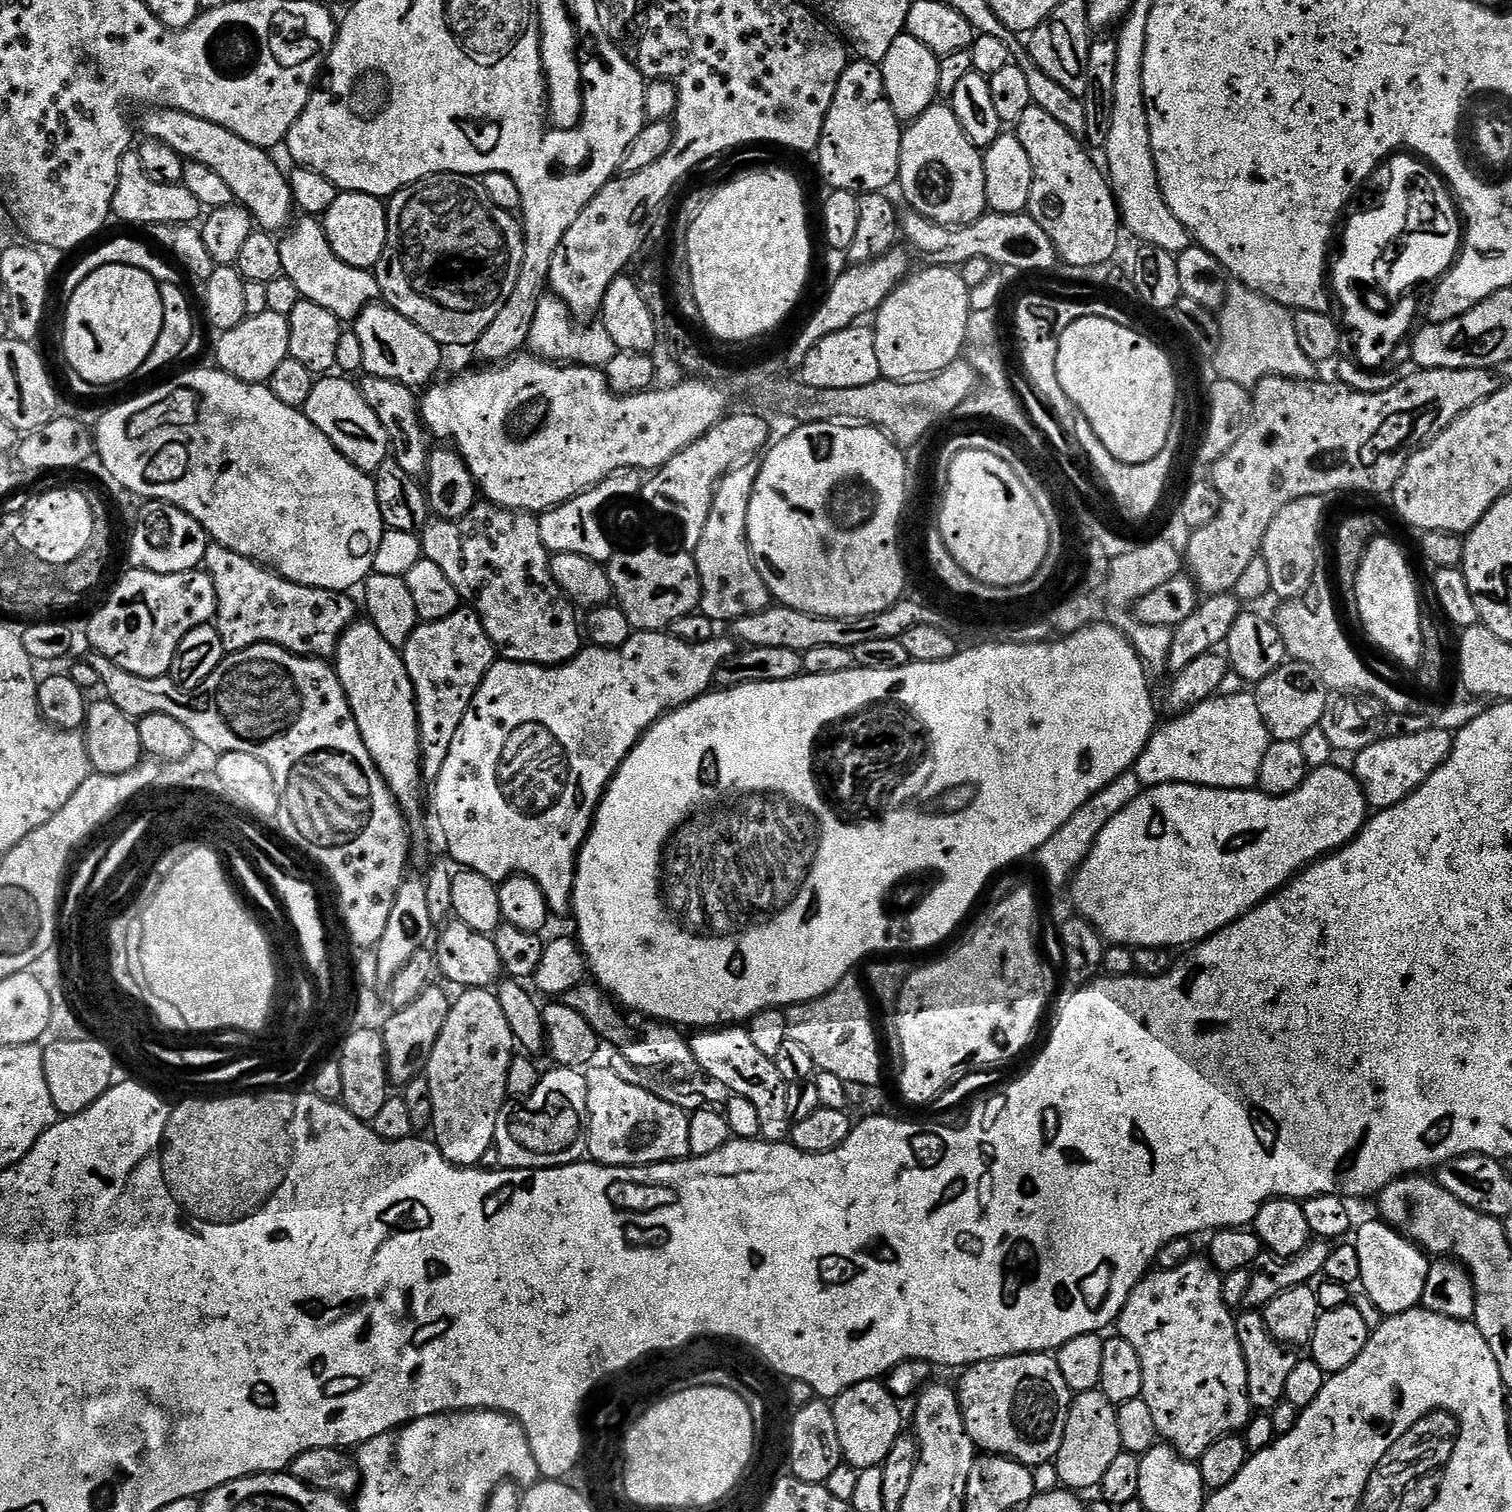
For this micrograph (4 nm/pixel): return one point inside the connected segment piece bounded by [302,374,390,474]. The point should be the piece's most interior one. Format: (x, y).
(338, 408)

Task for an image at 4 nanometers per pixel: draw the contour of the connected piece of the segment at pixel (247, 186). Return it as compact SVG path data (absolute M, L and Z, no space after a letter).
M173 108L152 110L147 114L149 116L144 120L143 135L165 144L185 162L210 166L210 170L214 170L214 174L218 174L222 182L230 186L236 203L244 206L263 231L280 234L293 223L292 187L286 172L272 161L271 151L246 142L246 138L238 138L238 134L214 122L194 118Z

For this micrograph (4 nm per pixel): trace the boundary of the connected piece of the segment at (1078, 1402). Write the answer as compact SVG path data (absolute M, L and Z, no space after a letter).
M1099 1390L1077 1392L1073 1395L1070 1414L1066 1418L1066 1434L1062 1434L1062 1446L1054 1461L1059 1483L1065 1489L1075 1490L1080 1494L1084 1494L1087 1488L1099 1489L1107 1468L1124 1451L1122 1434L1118 1434L1117 1407Z

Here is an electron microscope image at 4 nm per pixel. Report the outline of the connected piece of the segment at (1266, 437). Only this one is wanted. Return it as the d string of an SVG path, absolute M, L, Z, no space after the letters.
M1422 368L1409 371L1404 375L1397 379L1394 386L1390 386L1390 390L1382 390L1378 394L1362 394L1339 382L1327 384L1326 381L1320 380L1321 378L1287 380L1285 376L1268 376L1255 384L1252 392L1252 417L1246 426L1246 430L1242 430L1242 438L1238 438L1238 442L1234 442L1234 446L1230 450L1226 450L1224 456L1215 457L1214 462L1216 462L1216 465L1213 466L1212 473L1210 473L1212 485L1216 487L1220 495L1218 514L1214 518L1214 522L1195 529L1188 537L1186 568L1192 579L1196 581L1196 587L1200 589L1201 593L1232 592L1235 589L1239 576L1246 571L1247 564L1254 562L1254 558L1261 555L1260 547L1266 538L1266 529L1270 526L1270 522L1274 522L1278 510L1282 510L1290 502L1294 502L1298 498L1306 498L1307 496L1328 498L1331 497L1331 492L1391 493L1406 466L1406 462L1416 453L1418 448L1424 447L1429 440L1447 430L1466 410L1478 406L1483 400L1500 391L1502 387L1497 373L1490 368Z

